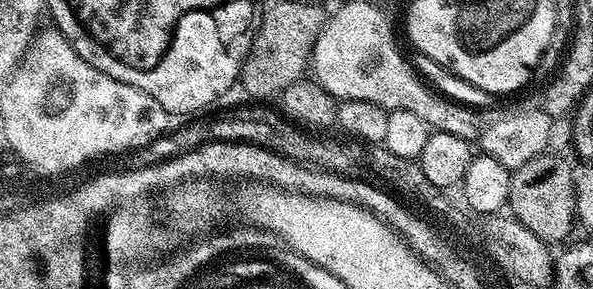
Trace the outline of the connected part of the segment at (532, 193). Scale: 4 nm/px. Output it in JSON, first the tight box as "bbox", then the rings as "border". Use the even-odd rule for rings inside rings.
{"bbox":[509,153,577,245],"border":[[[550,153],[537,155],[532,161],[513,168],[510,177],[509,214],[549,245],[556,245],[561,239],[569,240],[570,230],[576,224],[577,197],[572,167],[562,159]]]}

